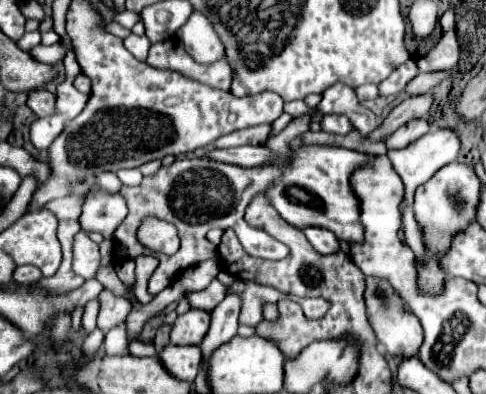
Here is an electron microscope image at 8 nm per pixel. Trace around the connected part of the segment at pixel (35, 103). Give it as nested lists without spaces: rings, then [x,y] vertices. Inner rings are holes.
[[[44,87],[34,89],[34,91],[28,93],[26,105],[36,113],[36,117],[52,115],[52,111],[54,111],[54,95]]]

